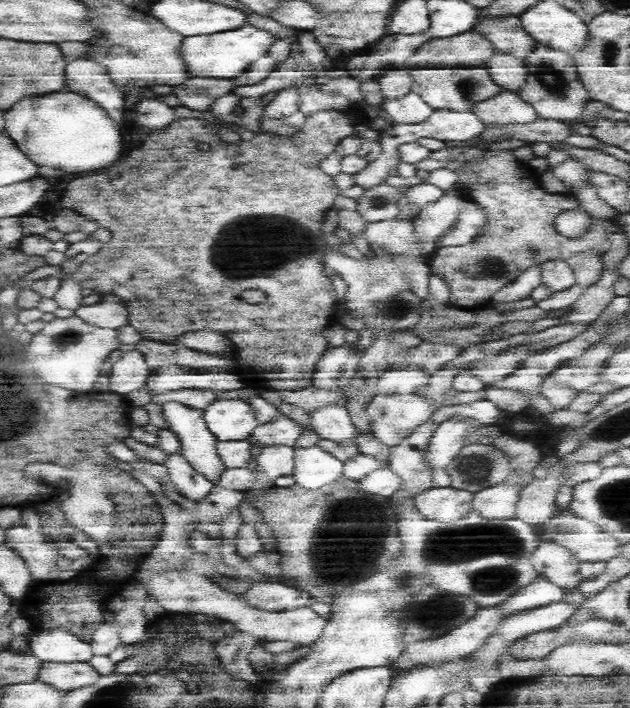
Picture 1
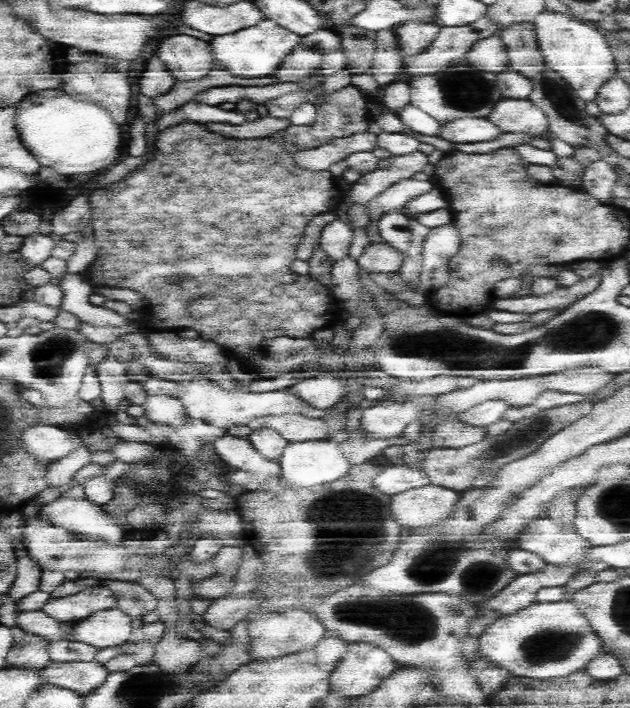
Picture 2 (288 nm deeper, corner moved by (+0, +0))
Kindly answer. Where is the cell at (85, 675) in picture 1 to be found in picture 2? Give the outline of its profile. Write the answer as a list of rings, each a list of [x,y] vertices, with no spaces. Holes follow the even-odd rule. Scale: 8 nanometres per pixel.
[[[50,662],[40,670],[40,676],[54,688],[94,692],[94,688],[100,688],[108,680],[110,672],[98,662]]]

